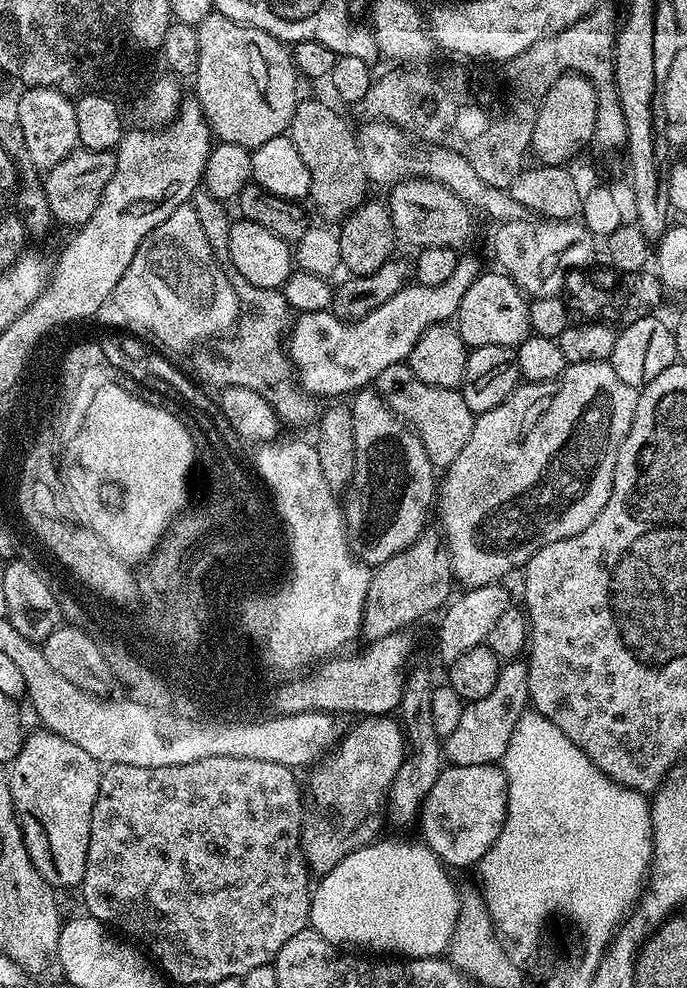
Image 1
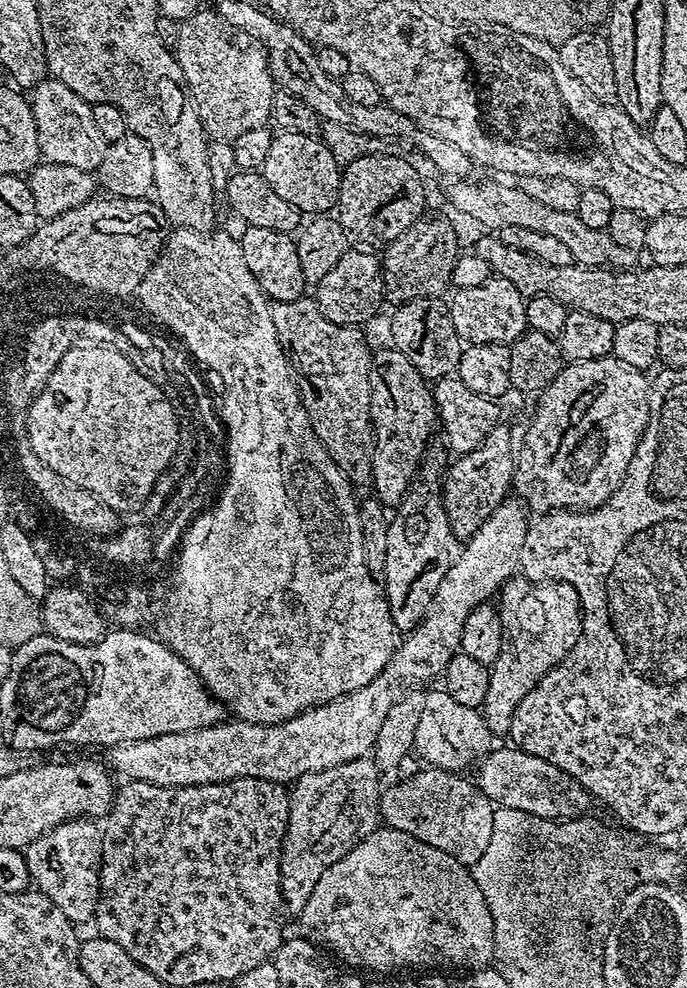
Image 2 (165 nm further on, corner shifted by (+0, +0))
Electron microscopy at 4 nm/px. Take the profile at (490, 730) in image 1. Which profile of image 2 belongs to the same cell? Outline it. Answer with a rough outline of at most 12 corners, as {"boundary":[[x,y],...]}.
{"boundary":[[505,581],[502,654],[482,709],[507,734],[518,702],[580,640],[578,590]]}

